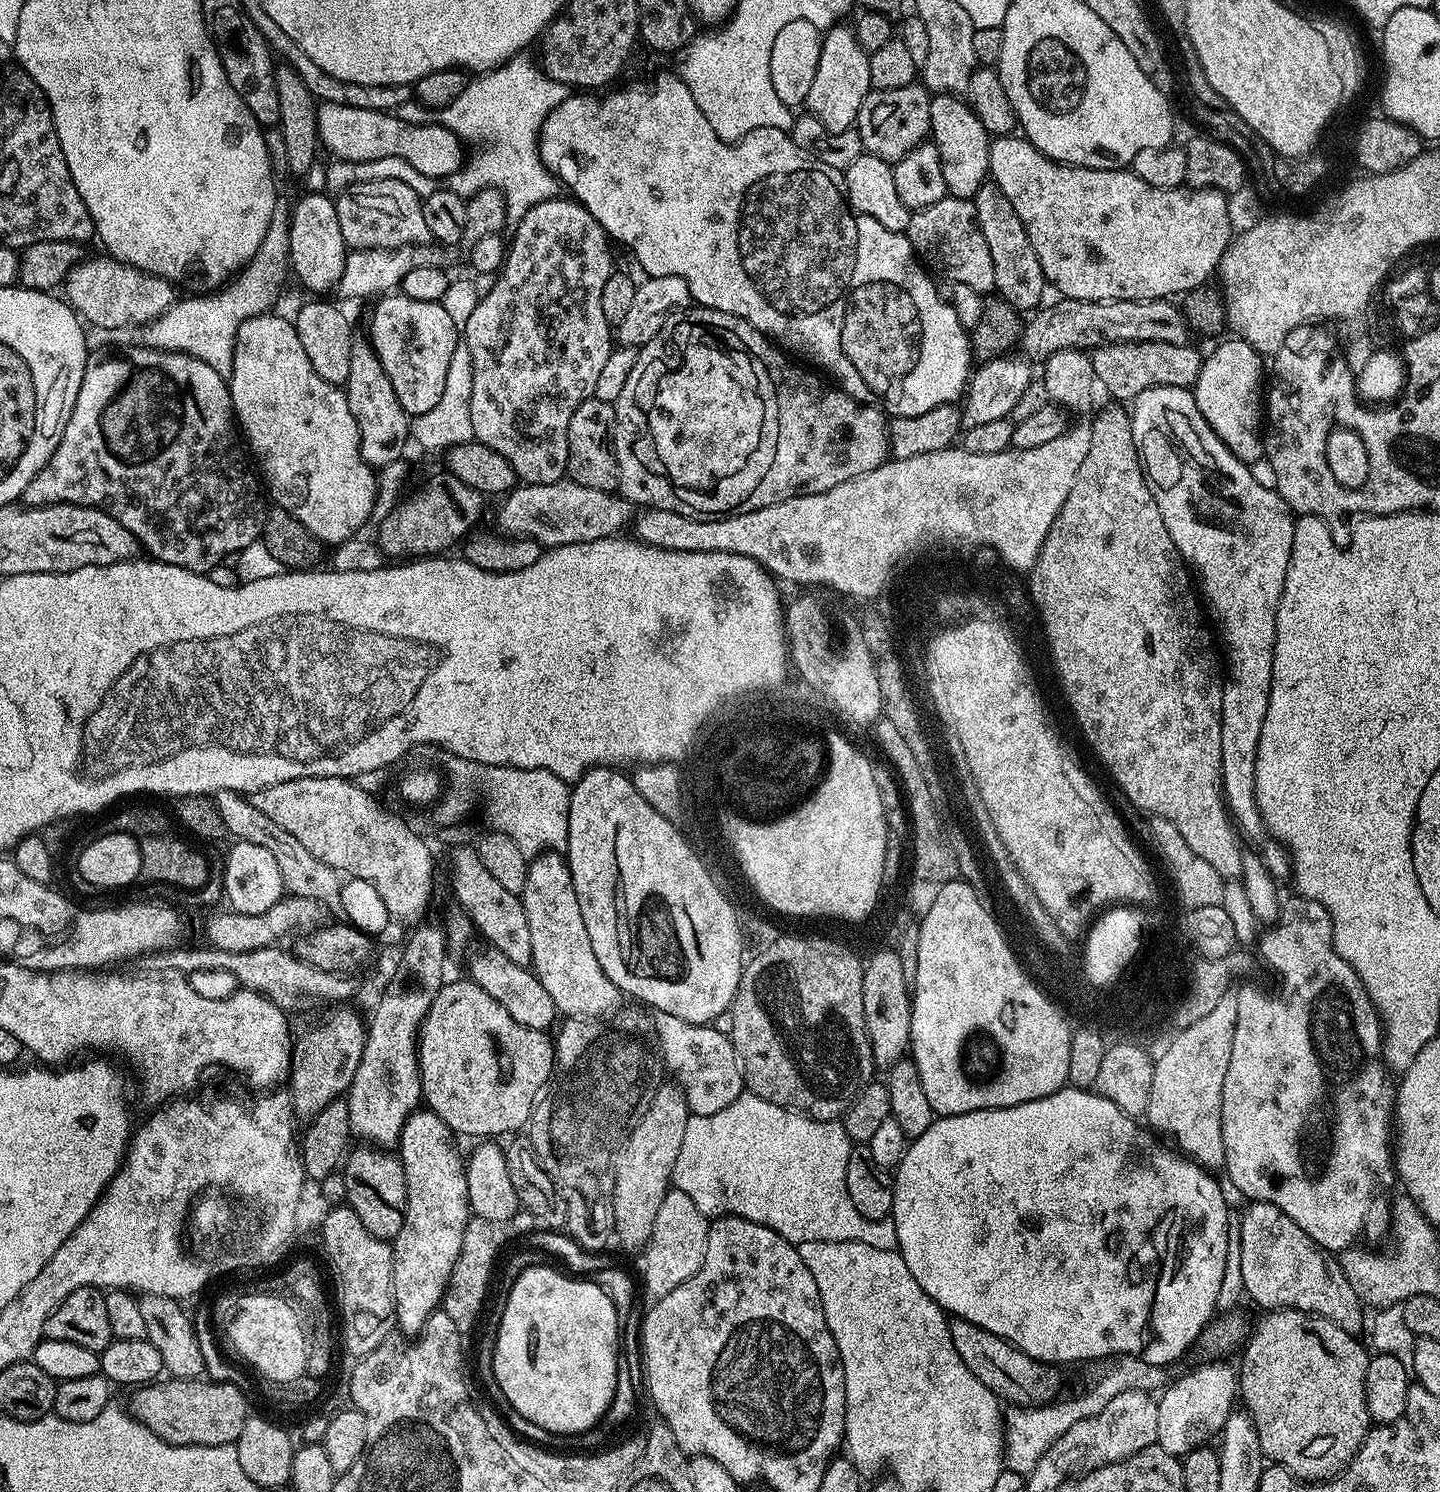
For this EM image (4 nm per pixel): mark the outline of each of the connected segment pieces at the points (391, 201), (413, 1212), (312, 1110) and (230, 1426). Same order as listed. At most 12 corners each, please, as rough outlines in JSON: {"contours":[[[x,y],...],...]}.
{"contours":[[[369,179],[335,197],[352,250],[433,243],[424,201]],[[431,1110],[402,1126],[396,1324],[441,1307],[470,1219],[465,1157]],[[336,1006],[301,1040],[292,1111],[307,1122],[358,1074],[365,1017]],[[238,1384],[141,1387],[137,1422],[168,1444],[235,1444],[250,1415]]]}

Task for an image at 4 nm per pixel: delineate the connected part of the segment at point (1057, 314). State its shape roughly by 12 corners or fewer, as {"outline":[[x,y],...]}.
{"outline":[[1070,300],[1024,325],[1022,352],[1187,344],[1183,311],[1163,300]]}

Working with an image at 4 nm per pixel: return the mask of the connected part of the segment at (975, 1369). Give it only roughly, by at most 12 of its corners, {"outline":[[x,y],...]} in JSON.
{"outline":[[952,1318],[958,1358],[1001,1401],[1040,1406],[1059,1367]]}

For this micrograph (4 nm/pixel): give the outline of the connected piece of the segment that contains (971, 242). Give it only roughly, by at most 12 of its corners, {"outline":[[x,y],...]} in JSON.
{"outline":[[972,200],[915,209],[906,235],[945,281],[993,291]]}

